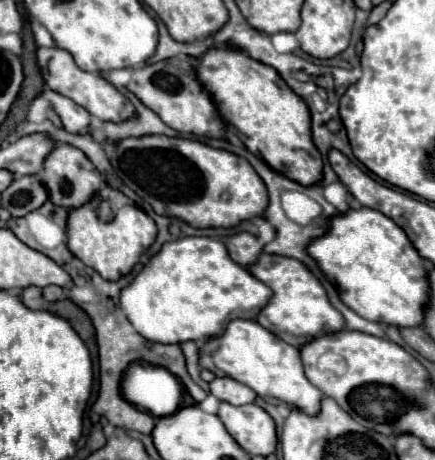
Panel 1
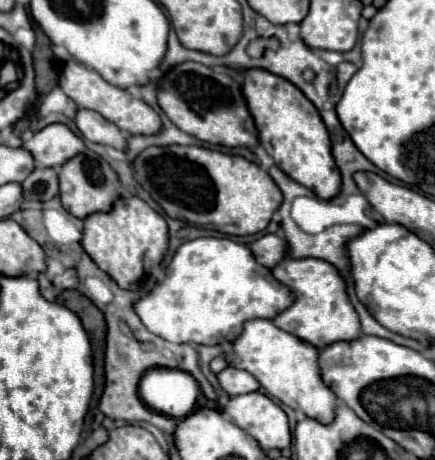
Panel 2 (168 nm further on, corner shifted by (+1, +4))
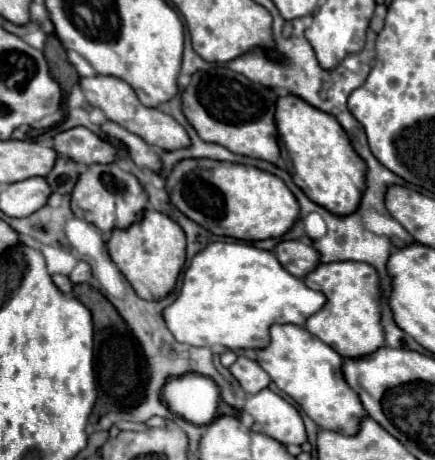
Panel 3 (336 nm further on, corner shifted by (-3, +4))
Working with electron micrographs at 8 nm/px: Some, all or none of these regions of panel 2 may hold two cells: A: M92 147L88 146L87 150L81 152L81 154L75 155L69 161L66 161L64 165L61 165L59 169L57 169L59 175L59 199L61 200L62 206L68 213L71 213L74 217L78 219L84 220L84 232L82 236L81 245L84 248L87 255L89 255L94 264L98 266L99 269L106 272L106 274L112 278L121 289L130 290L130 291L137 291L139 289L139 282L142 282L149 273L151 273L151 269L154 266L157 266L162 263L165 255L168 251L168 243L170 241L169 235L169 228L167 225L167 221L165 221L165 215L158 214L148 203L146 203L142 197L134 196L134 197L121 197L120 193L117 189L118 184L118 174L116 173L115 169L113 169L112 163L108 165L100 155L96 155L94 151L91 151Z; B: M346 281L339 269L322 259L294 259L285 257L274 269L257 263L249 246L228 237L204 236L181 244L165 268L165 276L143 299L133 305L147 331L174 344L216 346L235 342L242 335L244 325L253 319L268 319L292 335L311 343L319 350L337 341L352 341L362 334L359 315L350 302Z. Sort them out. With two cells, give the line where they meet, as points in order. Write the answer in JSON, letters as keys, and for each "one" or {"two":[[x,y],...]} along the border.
{"A":{"two":[[121,197],[112,204],[108,211],[94,212],[84,220]]},"B":{"two":[[271,269],[271,272],[294,294],[293,302],[271,320]]}}

